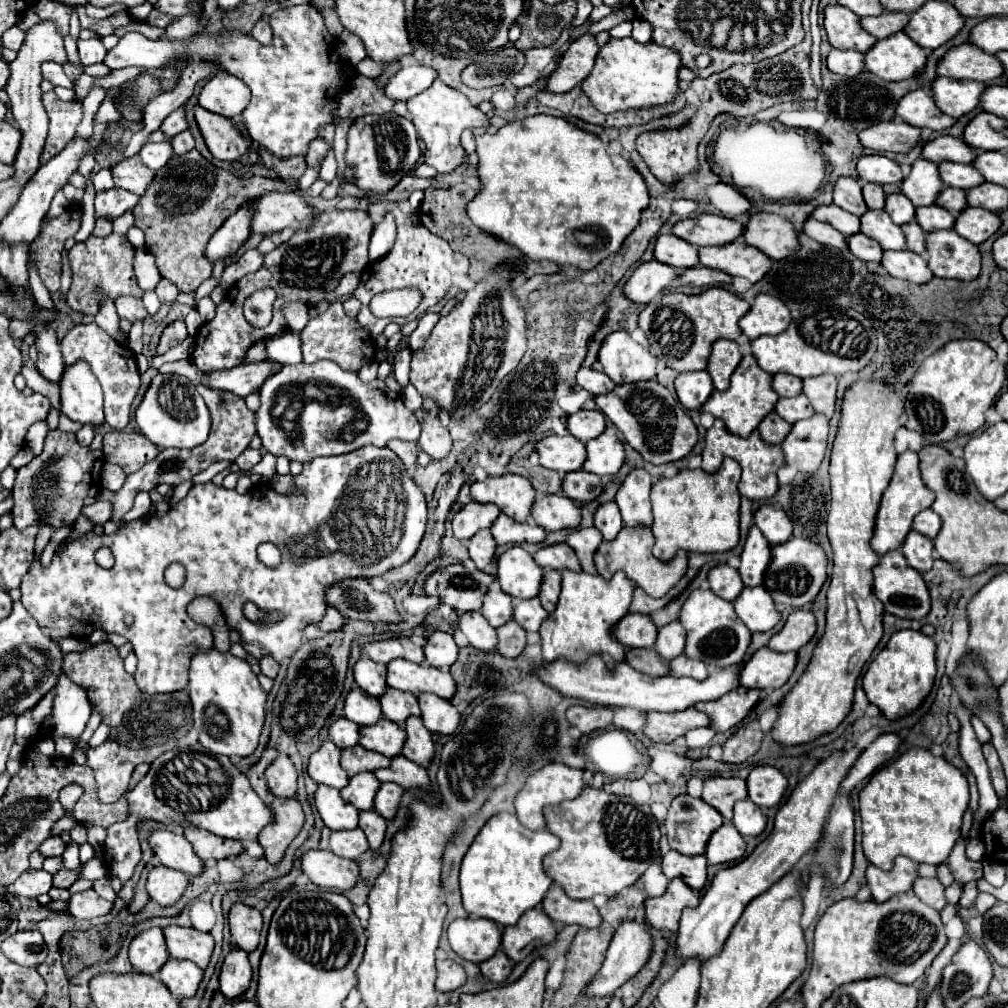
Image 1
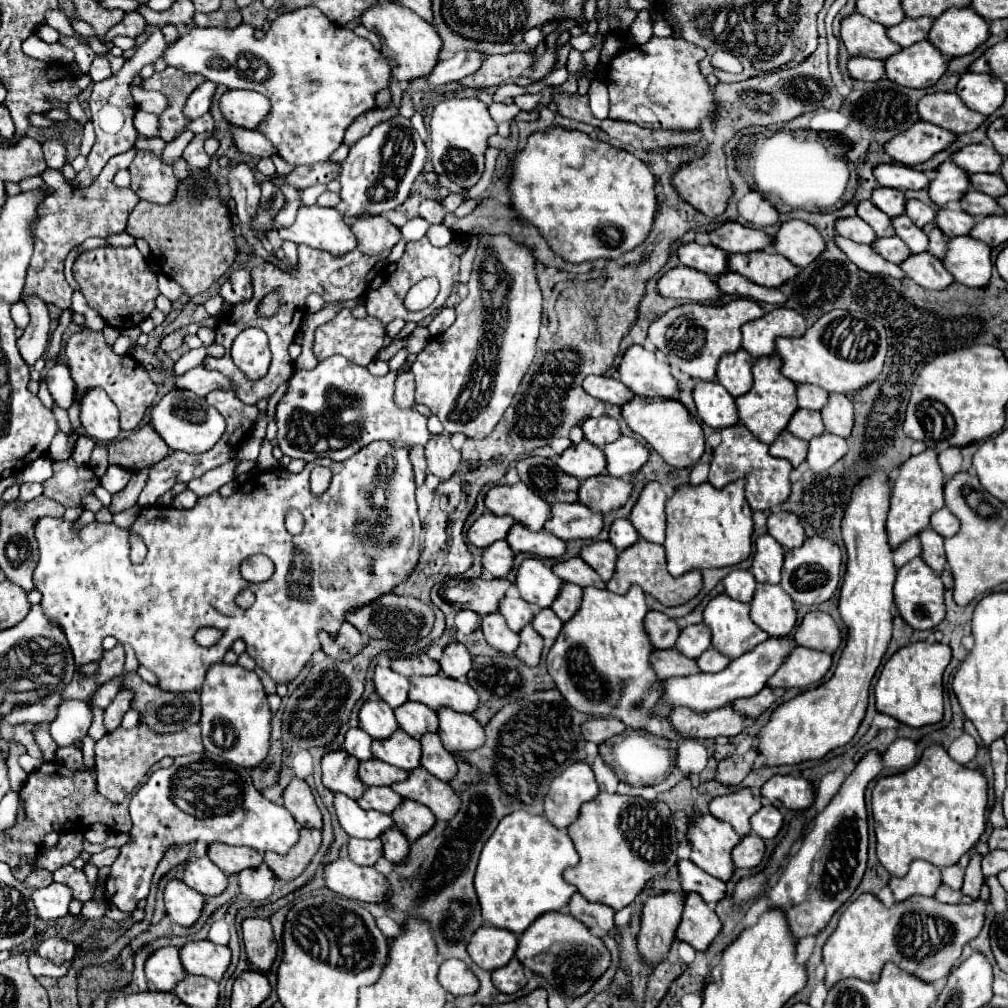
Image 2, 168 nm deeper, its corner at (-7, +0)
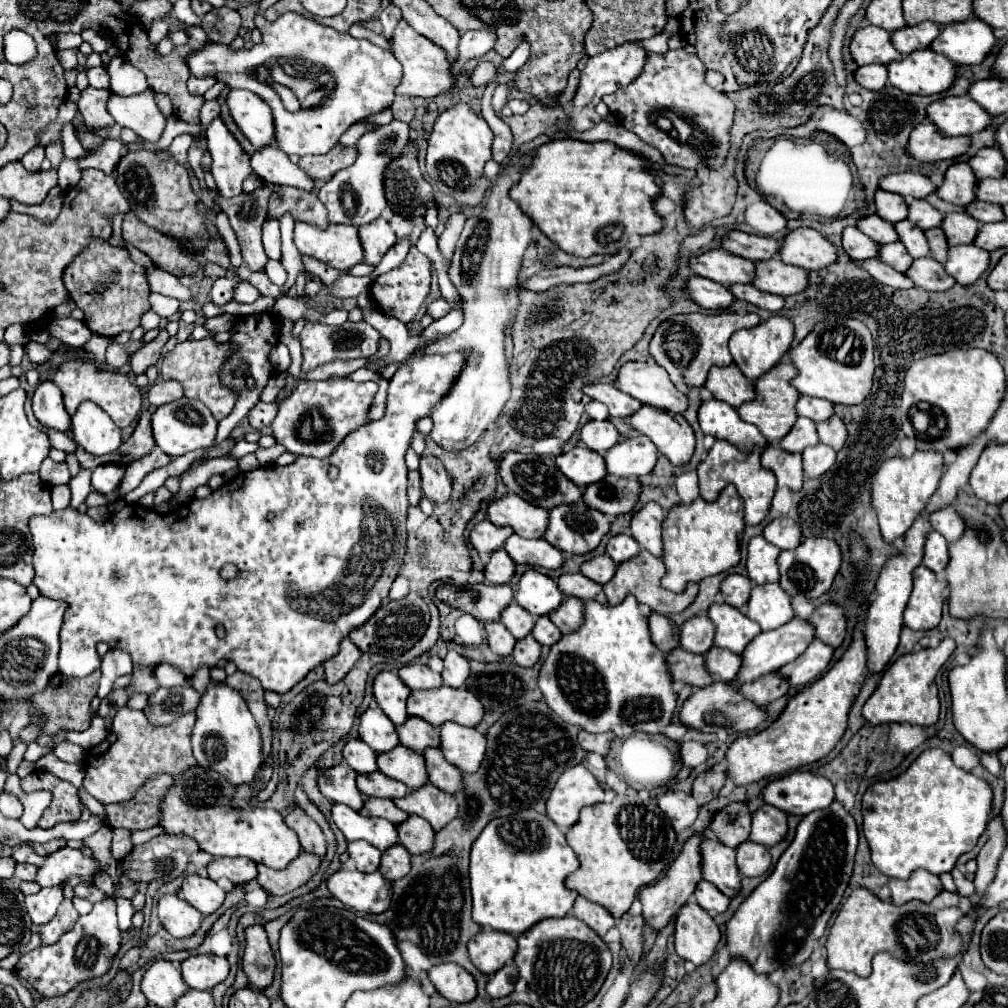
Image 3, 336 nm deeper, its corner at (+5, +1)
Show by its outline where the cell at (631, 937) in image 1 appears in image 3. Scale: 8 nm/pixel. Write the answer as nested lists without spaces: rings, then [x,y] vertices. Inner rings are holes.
[[[705,832],[693,834],[693,836],[685,842],[681,854],[673,860],[673,864],[669,866],[669,870],[665,872],[665,876],[663,876],[657,884],[645,886],[645,888],[639,892],[639,900],[641,900],[641,904],[643,904],[643,918],[645,918],[645,924],[647,924],[649,928],[653,928],[653,930],[663,930],[663,928],[667,926],[667,922],[671,920],[671,916],[677,914],[679,908],[689,902],[689,898],[691,898],[691,894],[695,892],[697,884],[703,880],[703,876],[701,876],[701,840],[703,840],[703,838],[705,838]]]

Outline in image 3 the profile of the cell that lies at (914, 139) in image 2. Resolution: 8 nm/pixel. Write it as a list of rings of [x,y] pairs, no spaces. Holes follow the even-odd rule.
[[[929,120],[915,126],[911,132],[907,152],[919,162],[937,162],[937,160],[953,160],[963,156],[969,150],[969,136],[945,136],[937,130],[937,126]]]

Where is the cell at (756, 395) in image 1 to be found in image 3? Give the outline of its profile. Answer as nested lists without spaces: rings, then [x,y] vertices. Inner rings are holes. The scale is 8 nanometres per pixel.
[[[777,364],[773,370],[769,370],[759,380],[755,380],[757,398],[753,402],[747,402],[741,408],[737,408],[739,416],[745,422],[755,424],[771,444],[777,444],[793,428],[793,424],[797,420],[795,404],[797,404],[797,400],[799,400],[801,394],[797,392],[797,388],[791,386],[793,376],[797,376],[797,368],[793,364]]]

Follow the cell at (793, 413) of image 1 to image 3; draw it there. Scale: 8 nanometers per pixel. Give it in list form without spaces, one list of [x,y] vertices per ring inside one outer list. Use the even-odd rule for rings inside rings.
[[[797,418],[795,426],[791,428],[791,432],[781,440],[781,448],[785,452],[803,452],[807,446],[813,446],[817,444],[819,438],[817,438],[817,430],[815,430],[815,422],[813,420],[807,420],[807,418]]]

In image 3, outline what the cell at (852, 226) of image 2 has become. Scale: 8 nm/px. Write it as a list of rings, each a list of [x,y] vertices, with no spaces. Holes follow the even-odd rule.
[[[845,228],[843,232],[843,248],[853,260],[869,260],[879,256],[879,244],[873,242],[857,228]]]

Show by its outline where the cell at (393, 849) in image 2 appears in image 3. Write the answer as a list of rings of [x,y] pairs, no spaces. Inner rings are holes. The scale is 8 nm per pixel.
[[[395,844],[393,848],[389,848],[385,854],[383,854],[383,860],[381,860],[381,866],[379,866],[379,872],[387,878],[387,880],[399,880],[403,876],[409,874],[409,868],[411,868],[411,856],[409,852],[401,846],[401,844]]]

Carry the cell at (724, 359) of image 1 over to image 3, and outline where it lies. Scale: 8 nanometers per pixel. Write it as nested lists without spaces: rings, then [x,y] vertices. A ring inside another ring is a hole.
[[[735,364],[723,368],[717,366],[711,368],[705,388],[713,394],[713,398],[723,400],[733,408],[739,408],[741,404],[751,402],[757,396],[755,384],[749,378],[745,378]]]

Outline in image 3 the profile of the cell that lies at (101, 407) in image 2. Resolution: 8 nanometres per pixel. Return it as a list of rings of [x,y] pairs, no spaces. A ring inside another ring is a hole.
[[[83,402],[73,416],[73,438],[93,456],[117,452],[121,446],[121,428],[97,404]]]

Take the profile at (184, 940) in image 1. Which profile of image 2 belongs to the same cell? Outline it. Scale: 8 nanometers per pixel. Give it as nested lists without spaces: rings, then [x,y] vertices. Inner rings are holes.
[[[209,939],[191,941],[179,949],[181,963],[187,973],[205,975],[219,981],[231,963],[231,951],[225,945],[215,945]]]

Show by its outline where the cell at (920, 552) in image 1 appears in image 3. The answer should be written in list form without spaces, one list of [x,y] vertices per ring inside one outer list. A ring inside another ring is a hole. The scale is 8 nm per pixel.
[[[931,532],[927,538],[927,544],[925,544],[923,566],[933,570],[935,574],[939,574],[945,570],[947,564],[949,564],[949,542],[939,532]]]

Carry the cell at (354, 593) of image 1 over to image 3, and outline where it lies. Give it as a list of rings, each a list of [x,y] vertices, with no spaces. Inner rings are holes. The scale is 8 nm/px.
[[[411,592],[403,600],[385,600],[383,606],[357,630],[351,632],[351,642],[361,650],[361,652],[373,652],[373,654],[383,654],[387,658],[399,658],[407,650],[411,650],[427,632],[429,626],[429,606],[425,600]]]

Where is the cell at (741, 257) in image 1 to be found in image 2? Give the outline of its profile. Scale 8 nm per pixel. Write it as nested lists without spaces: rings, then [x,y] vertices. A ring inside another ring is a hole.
[[[753,251],[729,253],[729,271],[737,271],[763,287],[779,287],[781,283],[793,279],[801,269],[797,269],[779,253]]]

